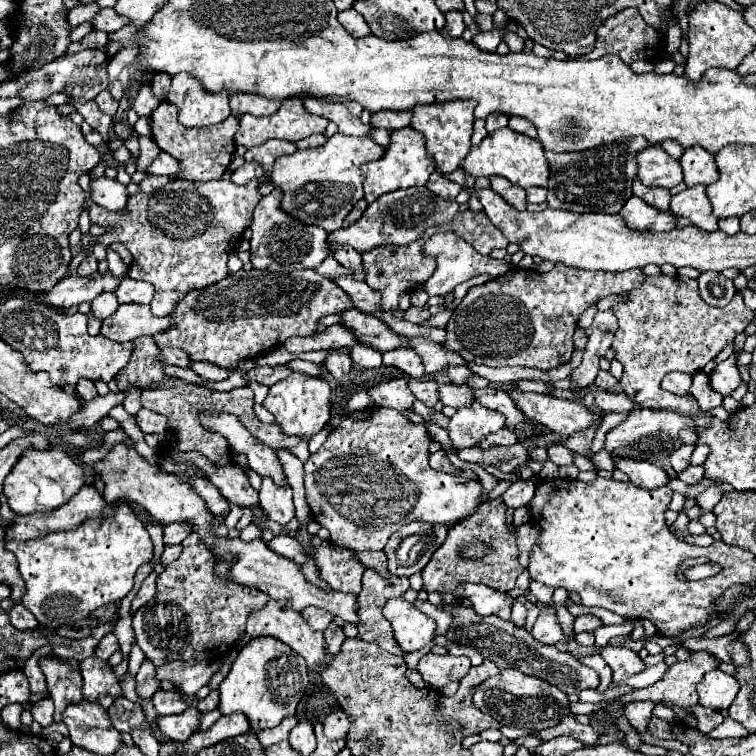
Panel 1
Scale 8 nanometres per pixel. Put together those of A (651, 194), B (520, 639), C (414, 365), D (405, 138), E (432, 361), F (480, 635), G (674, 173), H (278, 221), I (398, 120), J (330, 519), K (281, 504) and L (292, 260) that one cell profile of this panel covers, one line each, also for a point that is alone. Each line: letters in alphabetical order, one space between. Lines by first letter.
A
B F
C
D
E
G
H L
I
J
K

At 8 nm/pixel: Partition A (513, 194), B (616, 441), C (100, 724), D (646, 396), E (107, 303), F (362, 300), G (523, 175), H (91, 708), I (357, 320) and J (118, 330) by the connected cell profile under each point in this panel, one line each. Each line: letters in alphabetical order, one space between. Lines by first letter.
A
B
C H
D
E
F
G
I
J

